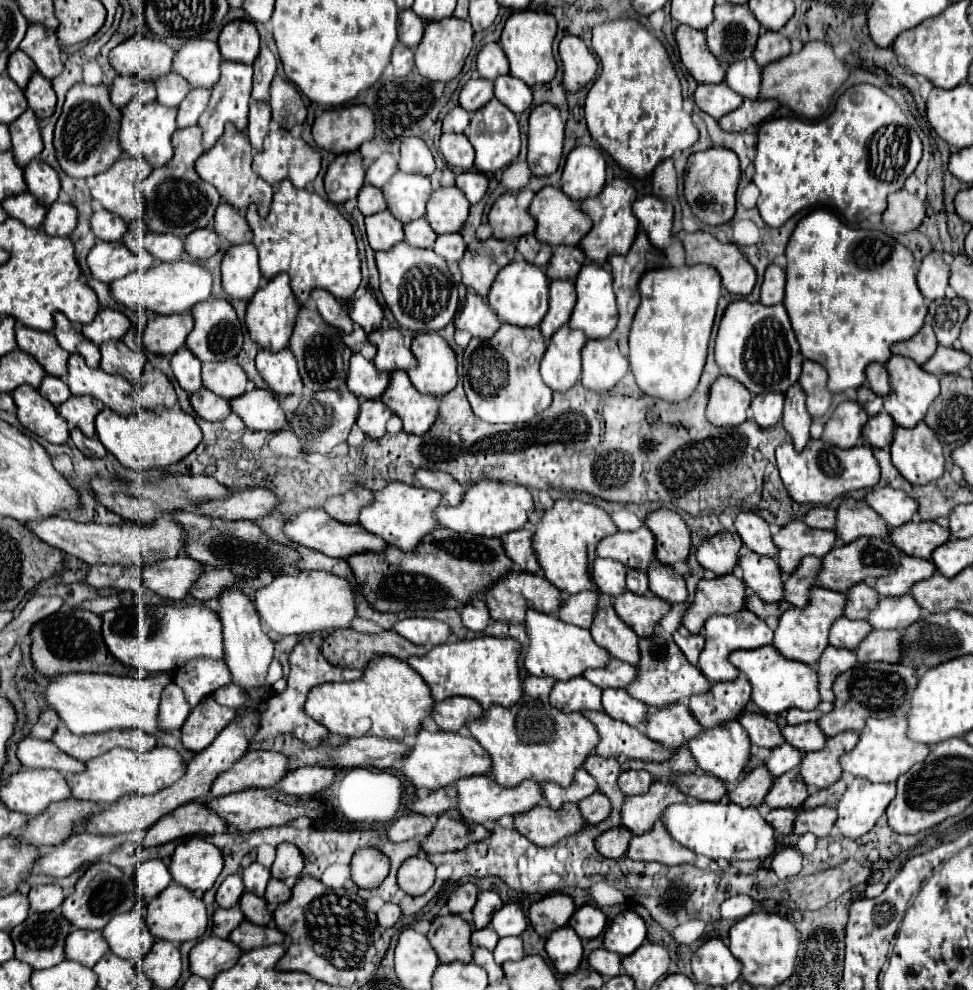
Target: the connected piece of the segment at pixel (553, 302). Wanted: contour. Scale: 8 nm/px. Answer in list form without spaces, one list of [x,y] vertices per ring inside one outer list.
[[[552,279],[550,281],[550,309],[540,323],[540,331],[546,339],[550,339],[562,325],[570,321],[574,305],[576,305],[574,283],[566,279]]]

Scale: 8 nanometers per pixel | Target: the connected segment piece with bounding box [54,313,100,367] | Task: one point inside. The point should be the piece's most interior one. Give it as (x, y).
(69, 337)

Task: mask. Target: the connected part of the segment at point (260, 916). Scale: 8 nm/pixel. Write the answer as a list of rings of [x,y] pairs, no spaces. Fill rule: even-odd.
[[[244,893],[240,899],[240,909],[244,917],[256,925],[268,925],[272,919],[272,913],[266,907],[266,901],[254,893]]]

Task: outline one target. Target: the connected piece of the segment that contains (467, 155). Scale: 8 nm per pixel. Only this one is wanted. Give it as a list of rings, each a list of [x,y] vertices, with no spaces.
[[[442,133],[440,151],[450,167],[470,171],[474,167],[474,149],[466,135],[458,133]]]

